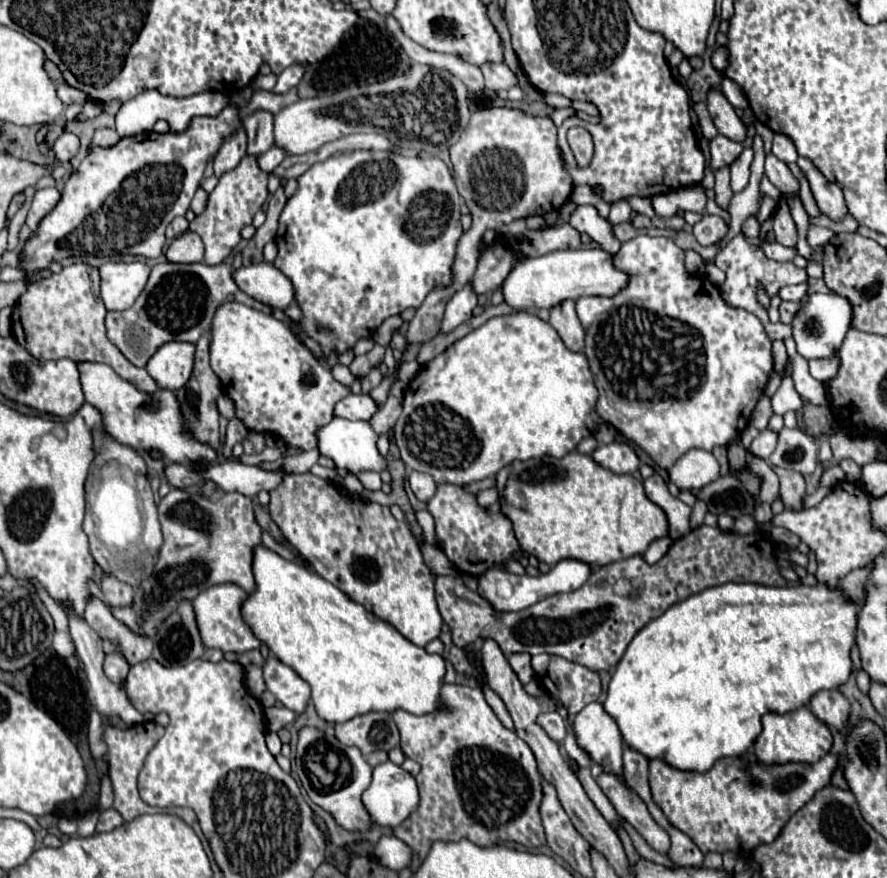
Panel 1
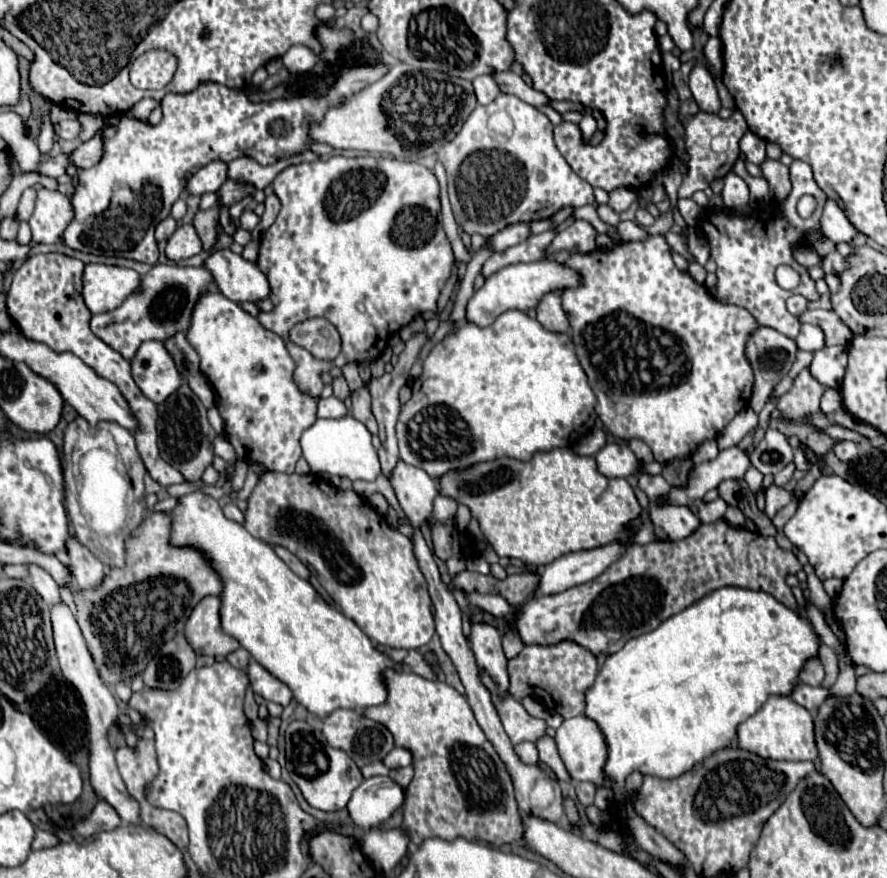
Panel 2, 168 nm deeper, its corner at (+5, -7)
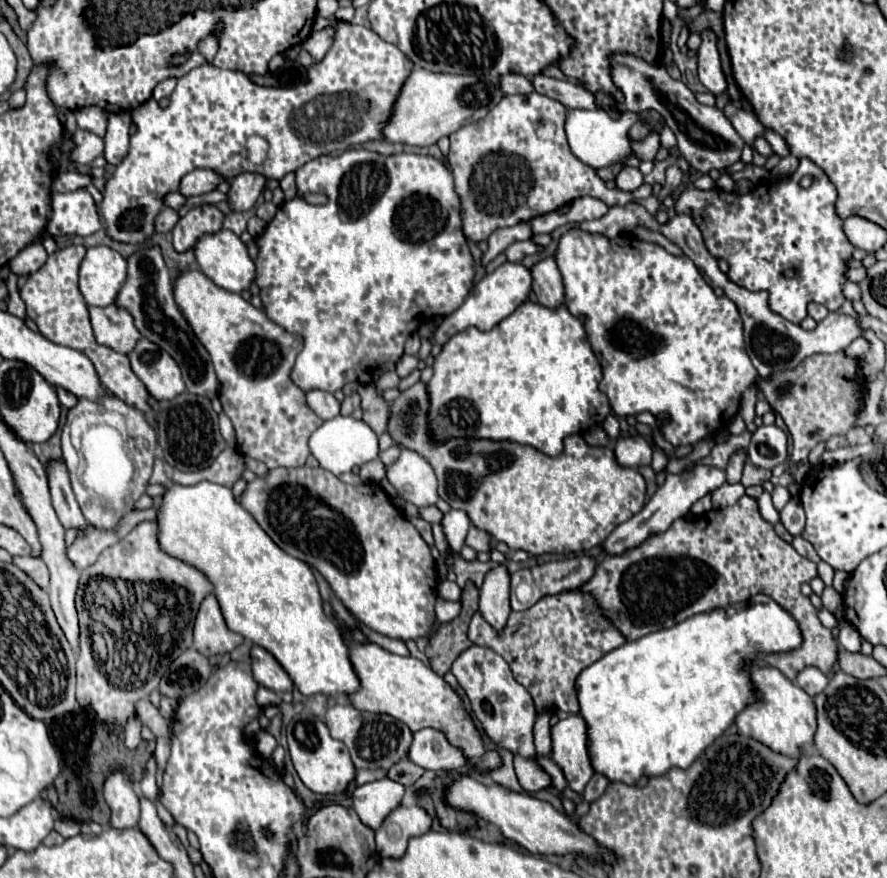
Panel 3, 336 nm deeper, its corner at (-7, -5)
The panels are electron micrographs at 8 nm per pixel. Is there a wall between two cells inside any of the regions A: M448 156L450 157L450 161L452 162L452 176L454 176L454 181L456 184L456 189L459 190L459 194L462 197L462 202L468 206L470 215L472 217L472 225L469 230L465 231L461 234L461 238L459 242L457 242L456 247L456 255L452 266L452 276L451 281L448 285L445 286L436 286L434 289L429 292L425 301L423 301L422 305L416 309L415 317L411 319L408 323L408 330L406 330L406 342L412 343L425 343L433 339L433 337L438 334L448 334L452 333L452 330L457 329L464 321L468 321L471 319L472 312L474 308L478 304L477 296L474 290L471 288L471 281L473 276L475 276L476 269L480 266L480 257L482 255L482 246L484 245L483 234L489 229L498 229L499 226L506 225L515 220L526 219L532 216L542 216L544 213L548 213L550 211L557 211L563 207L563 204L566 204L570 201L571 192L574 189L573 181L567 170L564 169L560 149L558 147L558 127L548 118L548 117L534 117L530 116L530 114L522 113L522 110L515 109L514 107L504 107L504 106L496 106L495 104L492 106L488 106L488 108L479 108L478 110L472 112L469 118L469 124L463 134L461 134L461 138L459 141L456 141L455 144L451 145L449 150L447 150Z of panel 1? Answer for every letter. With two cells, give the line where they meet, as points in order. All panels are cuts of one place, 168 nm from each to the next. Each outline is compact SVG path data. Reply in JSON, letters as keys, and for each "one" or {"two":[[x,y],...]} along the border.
{"A":{"two":[[469,284],[461,288],[445,304],[439,325],[440,333]]}}

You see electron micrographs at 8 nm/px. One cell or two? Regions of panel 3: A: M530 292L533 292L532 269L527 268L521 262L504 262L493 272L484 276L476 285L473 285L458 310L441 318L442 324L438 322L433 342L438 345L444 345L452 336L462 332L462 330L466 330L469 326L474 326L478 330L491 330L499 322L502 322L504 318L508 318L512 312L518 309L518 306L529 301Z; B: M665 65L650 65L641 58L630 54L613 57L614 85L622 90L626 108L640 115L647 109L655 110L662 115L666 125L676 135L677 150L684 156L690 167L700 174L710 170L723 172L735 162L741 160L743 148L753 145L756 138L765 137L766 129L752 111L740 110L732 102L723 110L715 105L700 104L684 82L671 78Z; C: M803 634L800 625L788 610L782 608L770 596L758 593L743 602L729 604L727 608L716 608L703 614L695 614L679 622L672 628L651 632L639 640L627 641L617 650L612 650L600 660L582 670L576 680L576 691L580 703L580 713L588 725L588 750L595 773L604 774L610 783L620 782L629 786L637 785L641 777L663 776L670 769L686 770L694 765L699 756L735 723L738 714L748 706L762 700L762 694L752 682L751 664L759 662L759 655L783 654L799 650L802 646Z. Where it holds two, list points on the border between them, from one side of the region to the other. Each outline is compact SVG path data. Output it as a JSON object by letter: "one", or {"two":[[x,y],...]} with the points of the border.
{"A":"one","B":{"two":[[723,110],[723,113],[745,143]]},"C":"one"}

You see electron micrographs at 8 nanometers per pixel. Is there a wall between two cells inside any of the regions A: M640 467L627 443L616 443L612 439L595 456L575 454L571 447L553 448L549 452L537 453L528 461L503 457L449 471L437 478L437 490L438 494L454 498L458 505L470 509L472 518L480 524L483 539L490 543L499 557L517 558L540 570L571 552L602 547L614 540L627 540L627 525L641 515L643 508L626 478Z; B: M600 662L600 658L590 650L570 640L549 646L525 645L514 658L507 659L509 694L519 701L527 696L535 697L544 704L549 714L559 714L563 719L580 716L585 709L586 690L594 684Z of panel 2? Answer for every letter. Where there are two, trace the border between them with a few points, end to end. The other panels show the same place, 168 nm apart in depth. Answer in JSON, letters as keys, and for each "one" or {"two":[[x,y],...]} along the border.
{"A":{"two":[[595,456],[597,469],[603,475],[607,477],[623,477],[625,479]]},"B":"one"}

